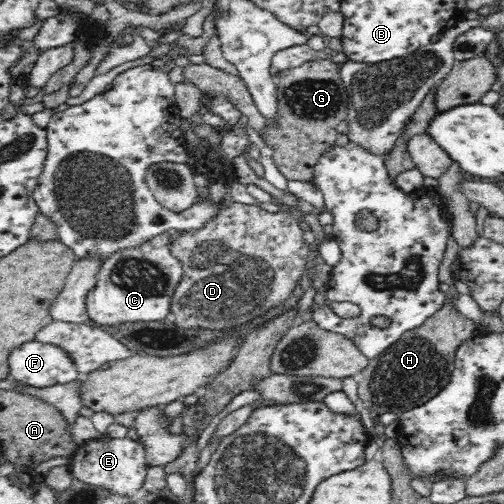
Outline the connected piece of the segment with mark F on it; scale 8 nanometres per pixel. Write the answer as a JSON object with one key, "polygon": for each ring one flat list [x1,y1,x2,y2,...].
{"polygon":[[35,340,12,349,7,361,15,381,36,388,64,385,80,376,64,350]]}

